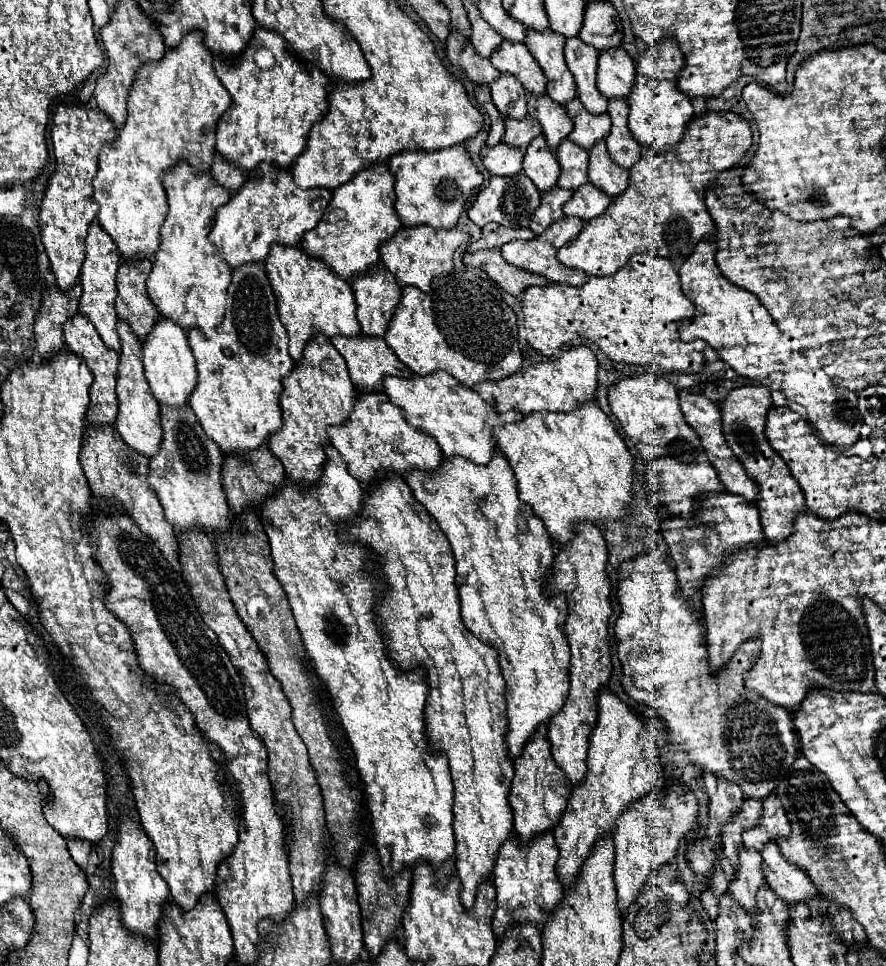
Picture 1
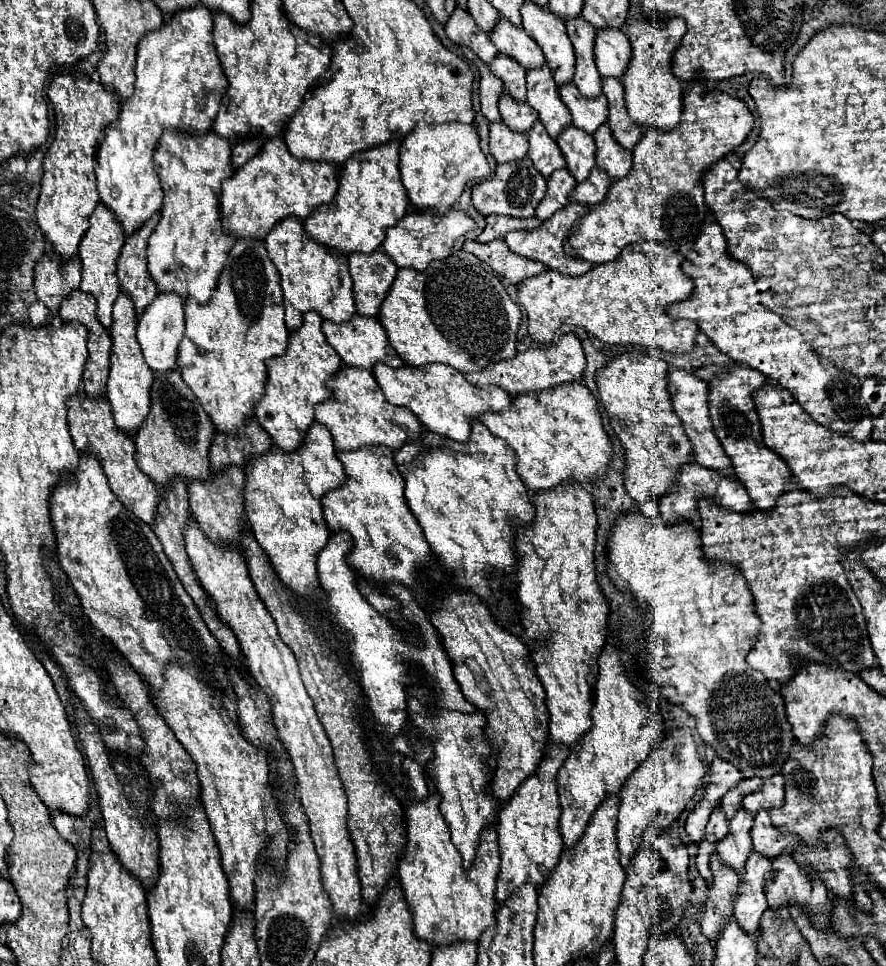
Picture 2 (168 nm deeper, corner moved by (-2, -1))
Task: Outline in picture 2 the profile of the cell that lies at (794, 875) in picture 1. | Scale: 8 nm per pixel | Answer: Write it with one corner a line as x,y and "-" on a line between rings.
758,811
758,815
754,817
754,825
752,825
750,835
752,835
754,849
770,859
780,855
786,849
794,851
800,845
800,839
796,835
786,835
786,831
778,831
770,823
768,811

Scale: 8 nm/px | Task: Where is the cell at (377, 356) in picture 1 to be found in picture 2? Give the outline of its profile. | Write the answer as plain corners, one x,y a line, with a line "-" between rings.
354,313
354,317
346,323
328,323
328,321
324,321
322,331
324,331
328,343
336,349
336,353
340,355
340,359
346,365
354,365
354,367
362,367
362,369
372,369
374,363
378,363
378,361
382,361
390,367
402,367
404,365
402,359
398,357
398,353
394,351
394,347
388,343
386,331
384,331
384,327
380,325
380,321
376,317
364,317
364,315

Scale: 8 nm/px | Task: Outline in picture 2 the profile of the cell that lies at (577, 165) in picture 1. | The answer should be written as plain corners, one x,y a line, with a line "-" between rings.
570,125
562,135
558,135
556,143
564,153
570,167
568,171
574,175
574,179
586,179
596,165
596,145
592,135
586,135
584,131
578,131
574,125

